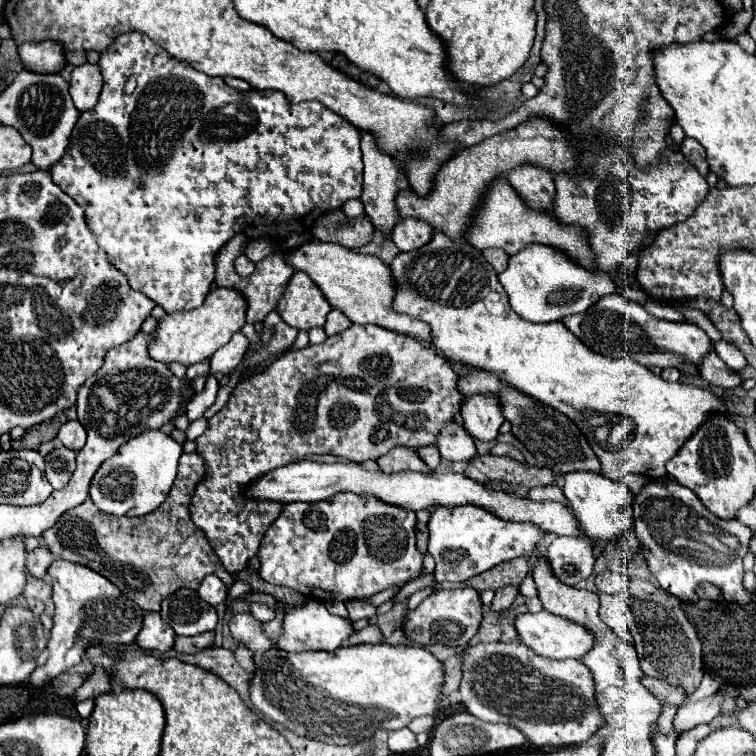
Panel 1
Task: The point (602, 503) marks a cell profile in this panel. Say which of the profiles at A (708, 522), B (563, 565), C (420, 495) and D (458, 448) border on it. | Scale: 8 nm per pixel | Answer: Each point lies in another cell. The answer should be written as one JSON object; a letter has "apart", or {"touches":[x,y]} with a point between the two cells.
{"A":{"touches":[630,511]},"B":{"touches":[591,543]},"C":{"touches":[576,519]},"D":"apart"}

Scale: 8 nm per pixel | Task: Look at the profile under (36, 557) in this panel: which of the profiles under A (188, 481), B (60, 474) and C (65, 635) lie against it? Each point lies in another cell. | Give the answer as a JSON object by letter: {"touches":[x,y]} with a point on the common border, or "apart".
{"A":{"touches":[49,551]},"B":"apart","C":{"touches":[48,567]}}

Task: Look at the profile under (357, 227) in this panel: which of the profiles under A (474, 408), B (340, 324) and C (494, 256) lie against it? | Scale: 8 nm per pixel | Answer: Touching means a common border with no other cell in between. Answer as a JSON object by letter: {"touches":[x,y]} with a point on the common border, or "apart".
{"A":"apart","B":"apart","C":"apart"}

